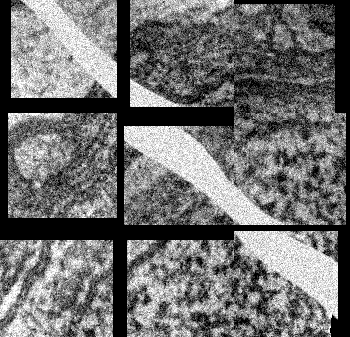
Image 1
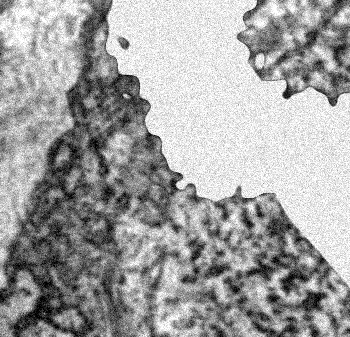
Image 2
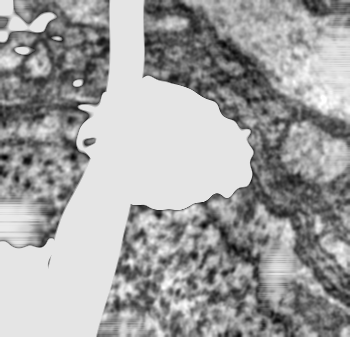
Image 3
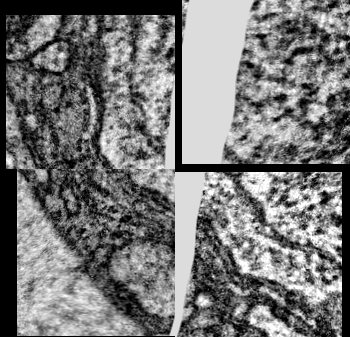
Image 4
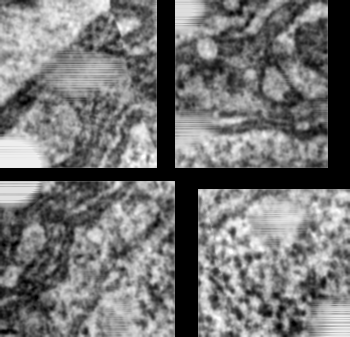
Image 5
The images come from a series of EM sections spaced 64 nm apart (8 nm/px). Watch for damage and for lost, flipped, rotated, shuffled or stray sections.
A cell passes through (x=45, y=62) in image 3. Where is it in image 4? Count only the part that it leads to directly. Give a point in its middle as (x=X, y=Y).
(x=54, y=59)

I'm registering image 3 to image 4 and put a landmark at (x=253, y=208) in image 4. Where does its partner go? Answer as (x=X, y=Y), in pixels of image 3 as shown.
(x=233, y=243)

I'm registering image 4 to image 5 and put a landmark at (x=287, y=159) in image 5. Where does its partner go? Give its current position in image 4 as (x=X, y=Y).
(x=131, y=45)

